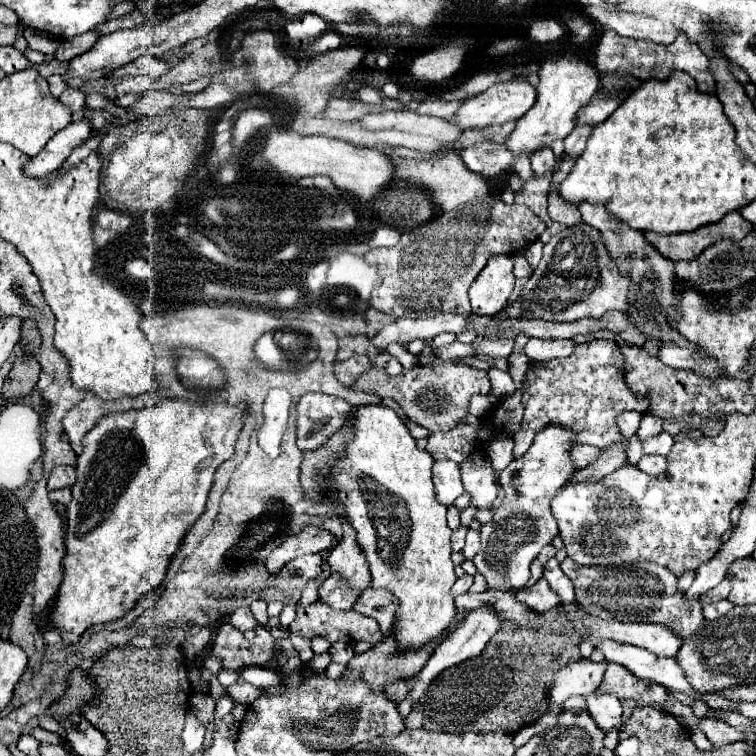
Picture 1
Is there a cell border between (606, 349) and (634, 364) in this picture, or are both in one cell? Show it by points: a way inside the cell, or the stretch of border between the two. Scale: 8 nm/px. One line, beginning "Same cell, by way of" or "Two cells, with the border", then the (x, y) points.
Two cells, with the border (615, 340), (619, 344), (625, 359), (625, 382), (631, 387), (633, 392), (646, 396), (650, 400), (647, 413)

